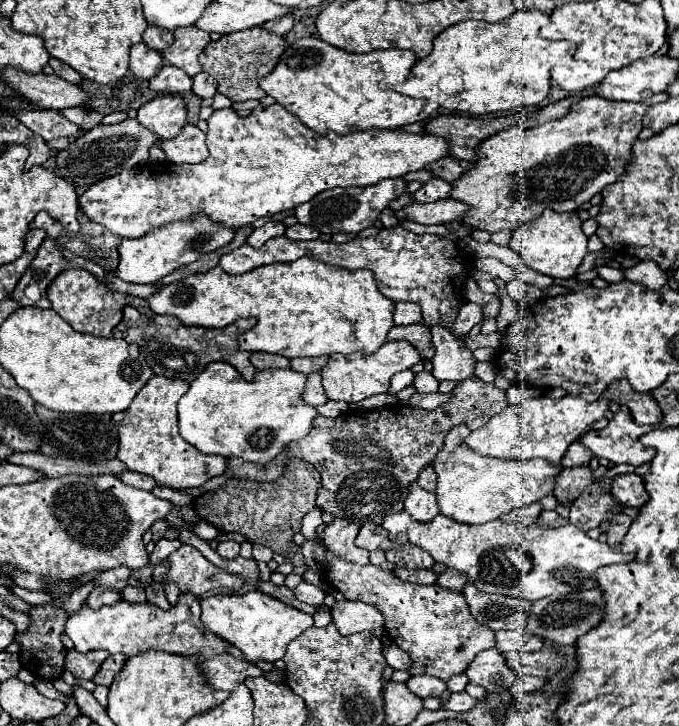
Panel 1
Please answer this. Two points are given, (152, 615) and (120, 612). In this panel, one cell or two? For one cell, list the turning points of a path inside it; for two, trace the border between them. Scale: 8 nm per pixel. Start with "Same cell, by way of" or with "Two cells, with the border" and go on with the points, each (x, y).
Same cell, by way of (153, 611)

